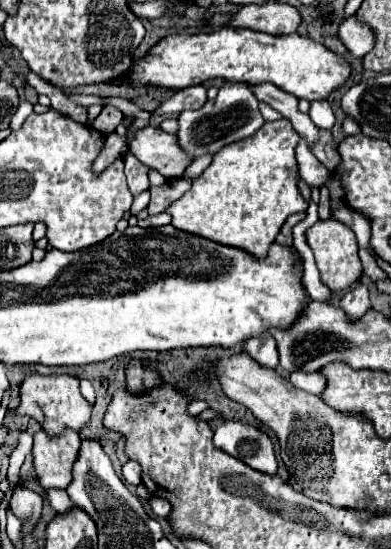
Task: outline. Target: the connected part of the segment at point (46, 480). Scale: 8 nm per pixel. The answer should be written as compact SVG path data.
M37 431L33 439L33 457L41 487L67 489L73 479L73 463L79 457L79 435L75 431L63 431L59 437L49 437L45 431Z

